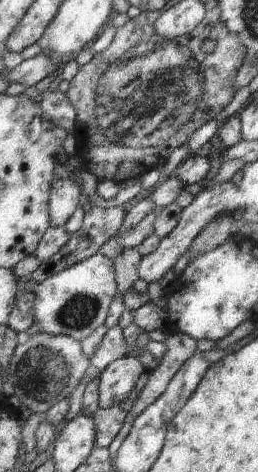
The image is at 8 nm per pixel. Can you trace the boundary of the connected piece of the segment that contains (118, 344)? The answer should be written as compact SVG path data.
M117 325L108 328L103 334L101 341L97 343L97 347L93 349L91 359L88 359L93 367L97 367L100 370L105 369L108 363L133 353L131 348L125 343L123 336L121 336L122 330Z

